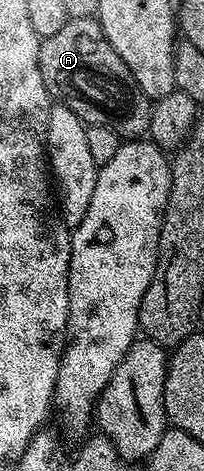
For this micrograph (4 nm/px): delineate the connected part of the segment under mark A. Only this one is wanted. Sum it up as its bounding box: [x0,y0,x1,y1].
[39,17,153,140]

